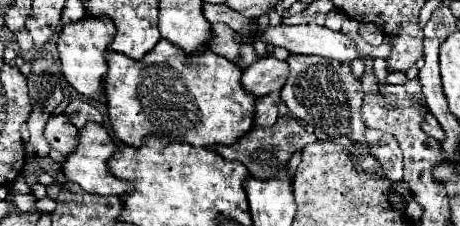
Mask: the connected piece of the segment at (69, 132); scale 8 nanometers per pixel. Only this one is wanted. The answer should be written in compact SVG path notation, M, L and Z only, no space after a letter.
M53 115L45 125L45 139L51 149L67 157L77 149L79 129L73 127L73 123L65 115Z

